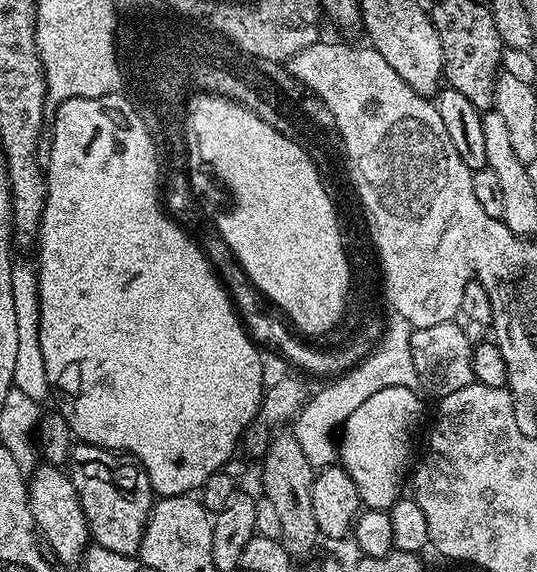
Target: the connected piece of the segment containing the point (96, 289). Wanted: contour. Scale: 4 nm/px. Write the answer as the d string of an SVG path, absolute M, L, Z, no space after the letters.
M63 102L56 109L55 117L51 118L50 133L51 129L52 146L48 149L48 157L46 149L46 192L44 195L44 210L40 213L40 224L38 226L38 234L40 233L40 263L38 262L38 276L42 359L45 360L46 375L54 379L56 385L57 383L60 384L59 412L63 413L65 419L70 423L72 436L77 442L86 445L96 445L100 449L119 451L124 455L129 453L129 455L132 456L129 458L135 459L142 466L144 474L148 477L148 482L152 485L153 494L159 495L160 497L182 497L195 494L197 491L203 489L206 479L210 479L210 475L221 472L221 470L227 466L224 464L231 459L232 452L238 449L248 424L256 420L256 412L260 409L260 399L266 388L266 380L264 381L264 361L260 358L259 353L261 350L258 348L257 342L252 340L248 330L244 328L244 322L241 321L239 313L236 312L236 307L232 304L232 298L228 296L228 290L224 288L223 281L220 280L216 270L213 269L208 258L205 257L203 248L201 248L197 242L195 245L182 230L172 229L173 222L169 220L169 214L165 212L160 205L159 207L156 206L156 199L158 203L158 188L155 185L152 145L146 144L145 136L142 135L142 127L138 127L138 123L135 122L135 116L130 112L128 105L68 105L66 102Z

